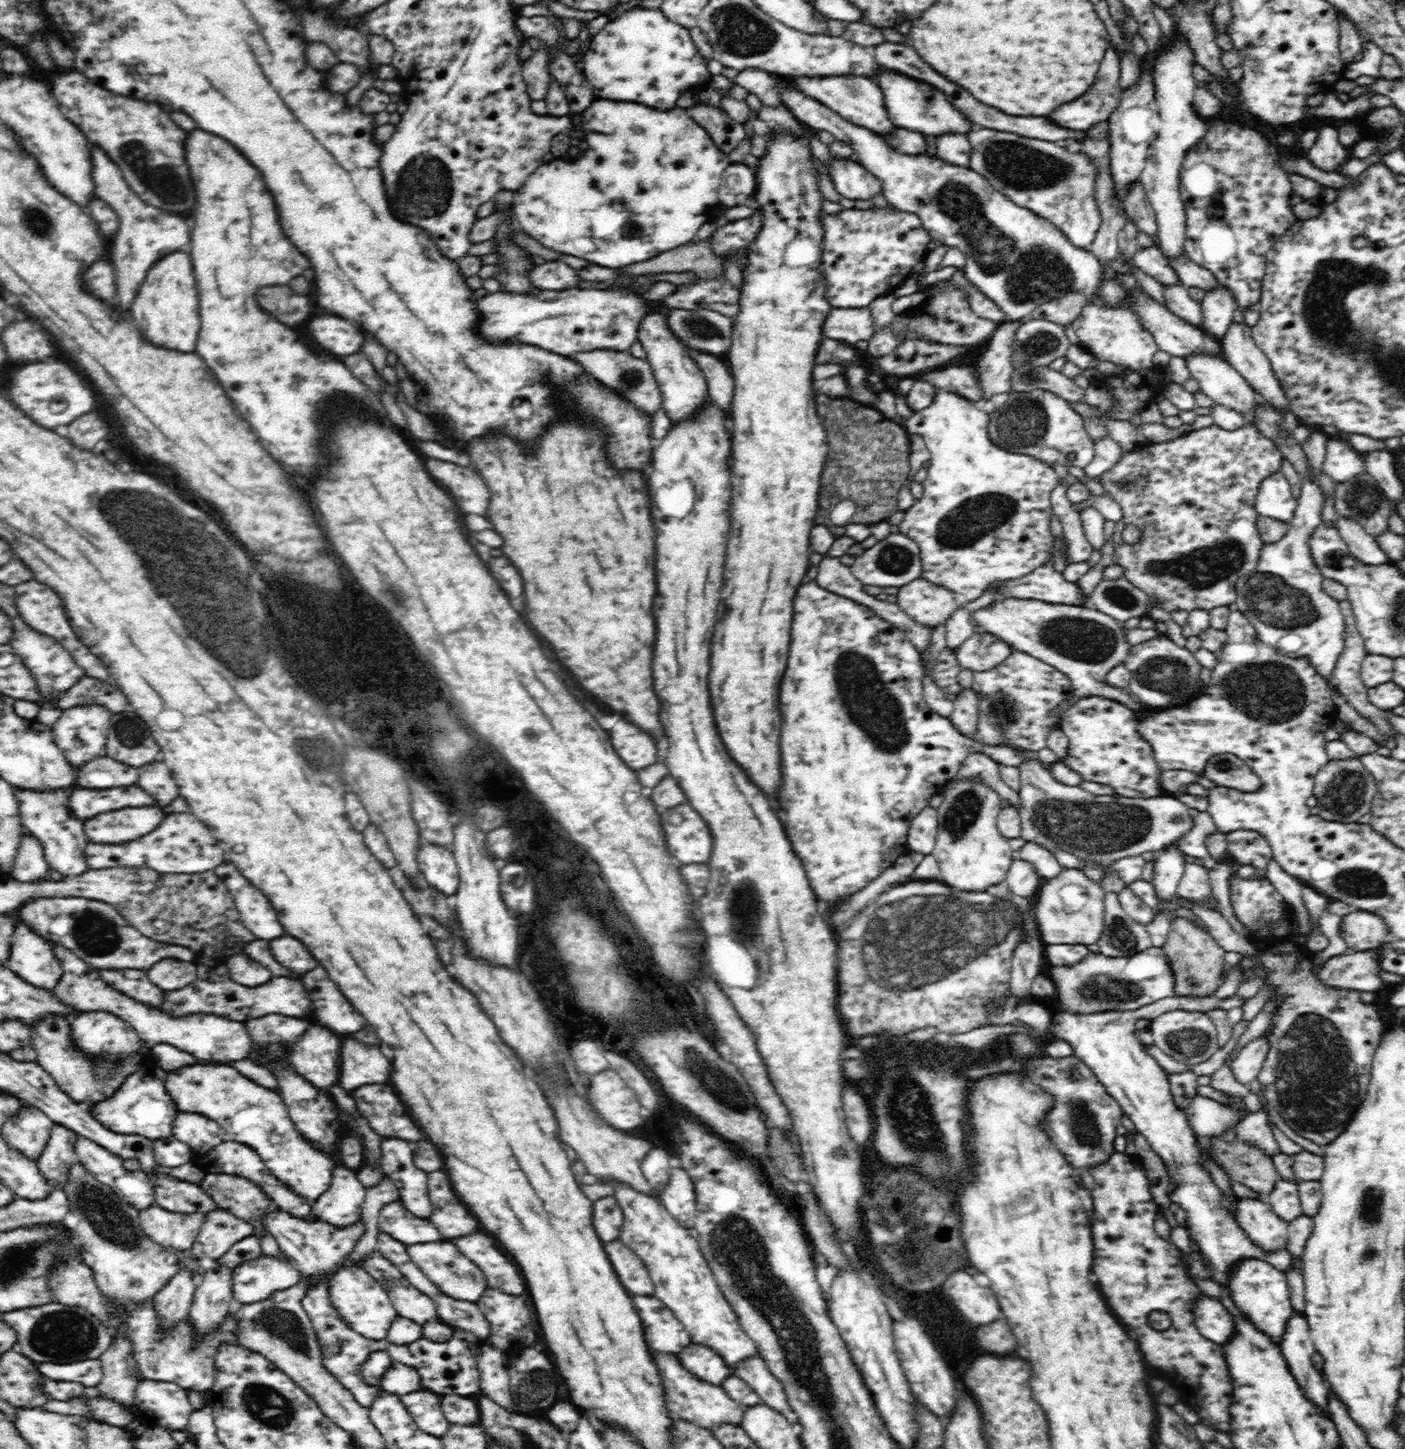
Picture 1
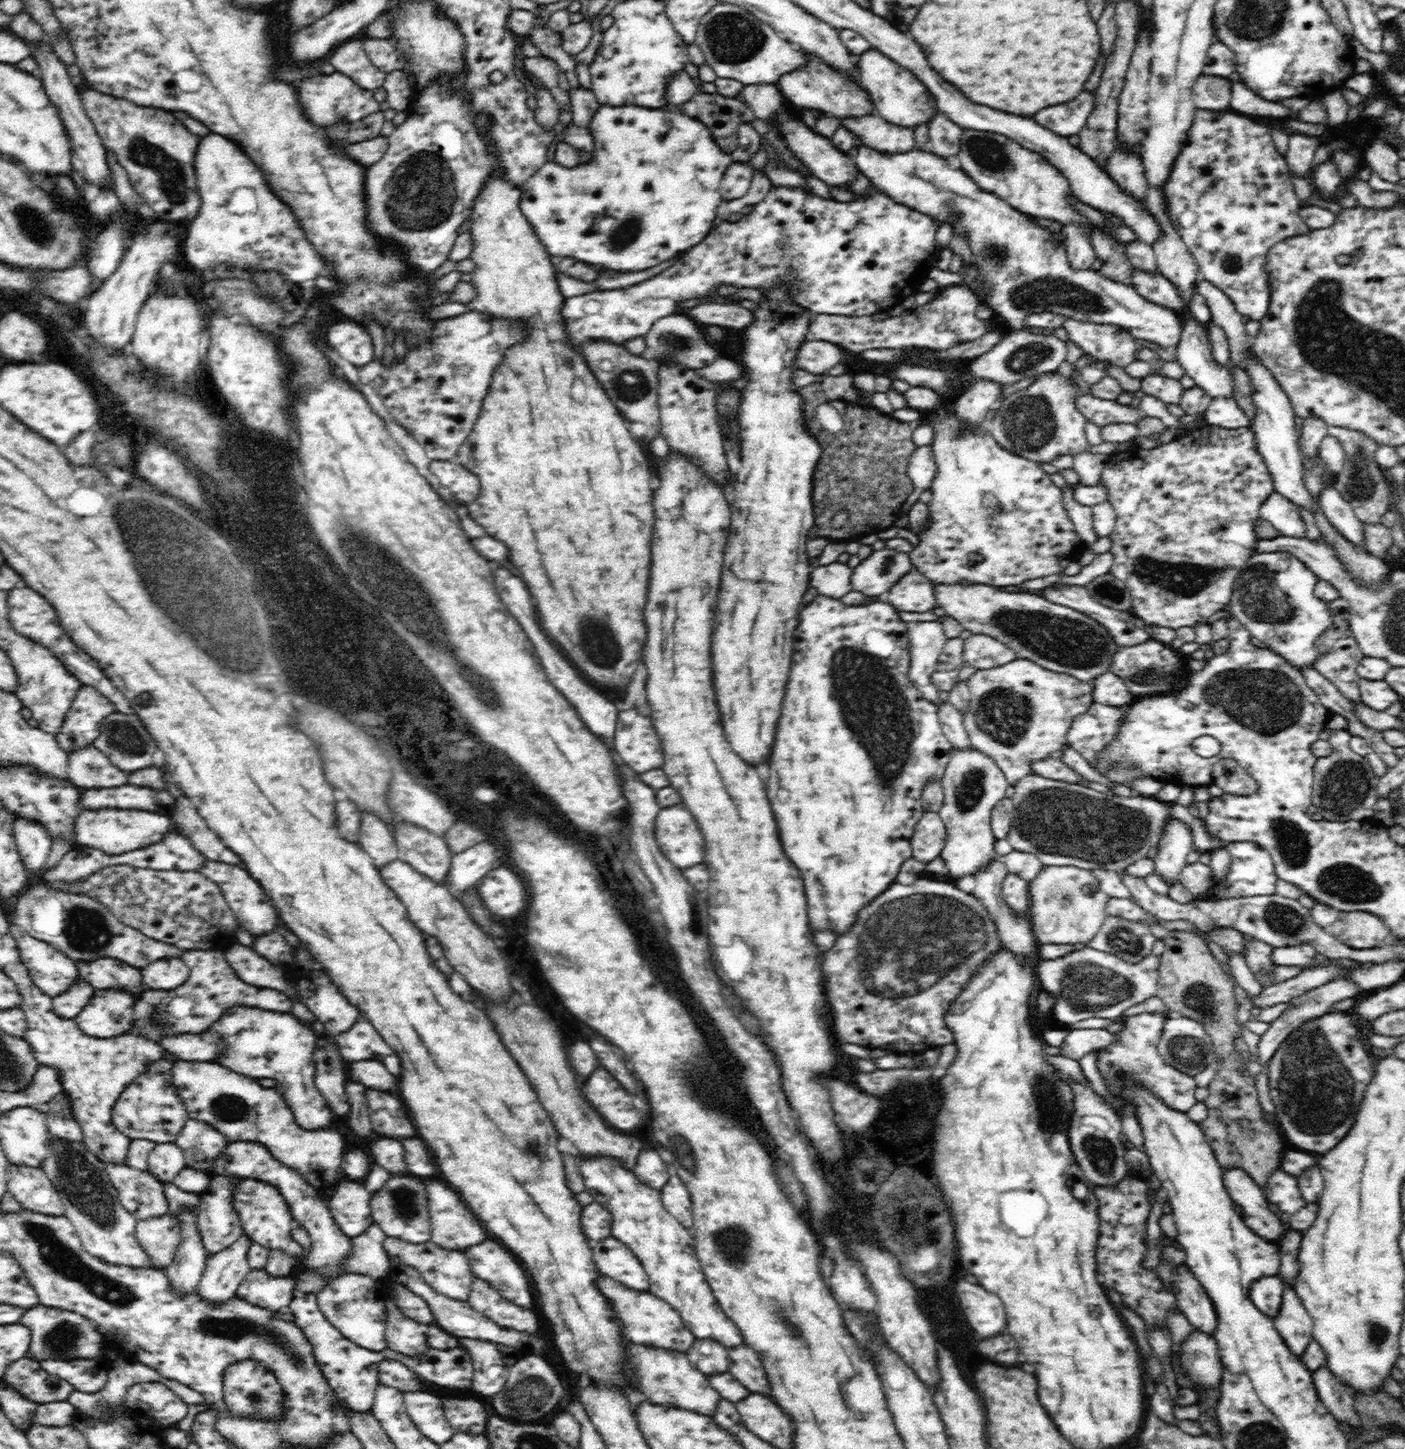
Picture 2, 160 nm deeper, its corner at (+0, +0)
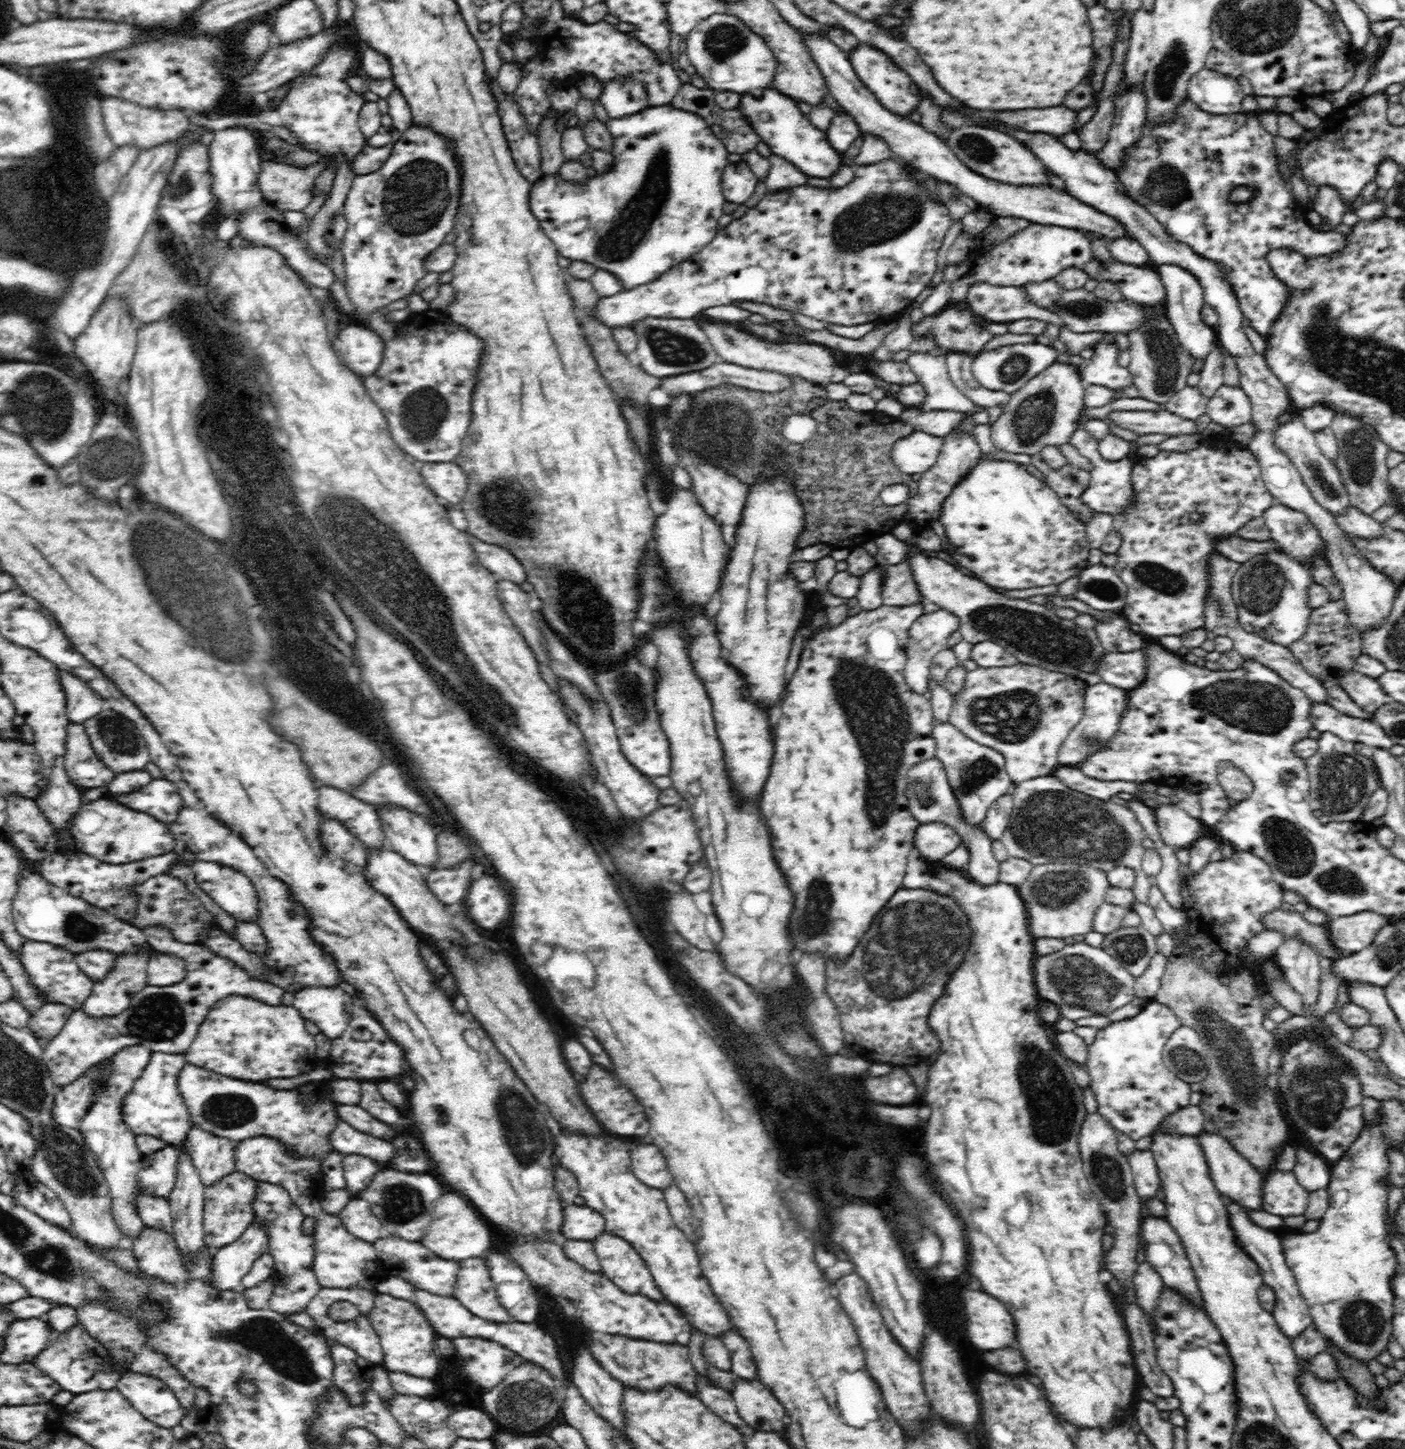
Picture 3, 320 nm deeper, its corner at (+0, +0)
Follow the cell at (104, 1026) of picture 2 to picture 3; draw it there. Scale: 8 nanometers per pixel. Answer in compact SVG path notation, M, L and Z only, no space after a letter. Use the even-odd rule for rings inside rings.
M148 952L116 955L116 964L110 974L95 981L92 995L80 1006L82 1011L94 1017L120 1014L130 1006L131 999L148 985L146 964L150 960Z

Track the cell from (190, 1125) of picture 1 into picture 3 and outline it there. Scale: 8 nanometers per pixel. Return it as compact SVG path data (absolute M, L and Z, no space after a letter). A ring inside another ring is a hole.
M192 1125L182 1149L192 1158L192 1163L205 1186L212 1186L224 1176L237 1171L234 1165L236 1146L237 1142L229 1138L216 1136L197 1125Z

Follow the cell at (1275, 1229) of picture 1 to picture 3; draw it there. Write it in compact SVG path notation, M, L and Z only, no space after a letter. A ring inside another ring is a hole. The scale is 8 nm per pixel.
M1202 1132L1197 1135L1198 1142L1202 1147L1211 1179L1215 1187L1224 1198L1232 1199L1248 1211L1262 1210L1263 1180L1266 1174L1260 1173L1250 1161L1246 1160L1226 1137L1218 1133Z

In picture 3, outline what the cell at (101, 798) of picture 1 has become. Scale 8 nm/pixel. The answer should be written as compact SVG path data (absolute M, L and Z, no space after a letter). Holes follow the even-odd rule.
M154 780L142 790L126 796L118 796L116 800L122 802L124 806L130 806L132 810L146 812L154 818L158 818L164 824L170 824L178 818L176 810L180 806L180 796L174 794L174 784L168 780Z

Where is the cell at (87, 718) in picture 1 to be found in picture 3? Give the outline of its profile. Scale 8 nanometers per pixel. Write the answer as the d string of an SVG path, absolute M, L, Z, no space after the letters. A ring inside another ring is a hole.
M59 670L59 677L66 697L66 712L69 722L84 724L85 720L94 717L95 714L106 708L105 700L74 674Z

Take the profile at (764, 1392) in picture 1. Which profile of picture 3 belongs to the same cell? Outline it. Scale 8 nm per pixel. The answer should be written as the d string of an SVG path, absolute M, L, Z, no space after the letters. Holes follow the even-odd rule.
M734 1326L718 1336L730 1351L730 1360L732 1364L732 1372L738 1374L740 1378L756 1378L756 1370L754 1370L754 1362L752 1362L752 1354L750 1354L750 1346L748 1342L738 1334L738 1330Z

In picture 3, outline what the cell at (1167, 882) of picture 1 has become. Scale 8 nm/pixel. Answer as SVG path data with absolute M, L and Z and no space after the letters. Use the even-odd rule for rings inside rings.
M1162 803L1154 809L1154 816L1160 837L1172 848L1174 854L1180 848L1188 849L1204 832L1204 824L1178 805Z

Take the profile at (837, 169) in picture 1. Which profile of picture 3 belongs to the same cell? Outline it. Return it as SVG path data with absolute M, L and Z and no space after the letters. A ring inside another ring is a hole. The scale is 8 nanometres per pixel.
M765 88L758 93L745 92L741 96L738 108L755 127L761 141L769 146L772 153L785 158L800 172L809 177L828 178L844 164L840 152L828 142L825 131L814 126L810 117L799 110L798 102L773 88Z

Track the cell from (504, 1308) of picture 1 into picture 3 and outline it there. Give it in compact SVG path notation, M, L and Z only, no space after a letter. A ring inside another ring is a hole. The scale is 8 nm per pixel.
M472 1257L459 1261L453 1297L484 1320L508 1322L511 1316L498 1304L495 1286L484 1259Z

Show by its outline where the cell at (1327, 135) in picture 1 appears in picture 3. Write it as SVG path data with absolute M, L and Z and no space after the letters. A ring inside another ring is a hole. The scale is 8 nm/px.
M1318 186L1317 191L1315 201L1311 203L1311 208L1327 224L1328 232L1336 231L1336 226L1342 223L1342 216L1349 210L1347 208L1348 203L1333 186Z

